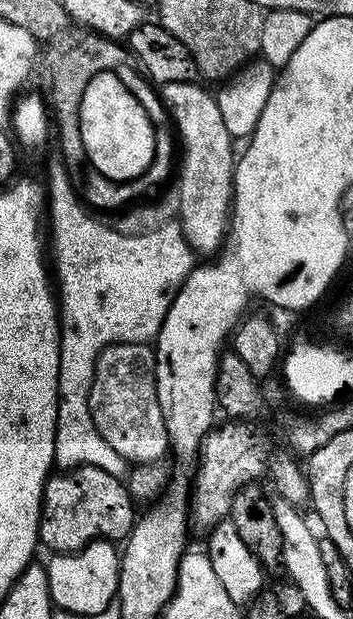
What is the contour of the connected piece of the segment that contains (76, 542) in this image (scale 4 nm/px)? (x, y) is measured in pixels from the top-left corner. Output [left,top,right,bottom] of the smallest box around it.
[40,465,138,553]

